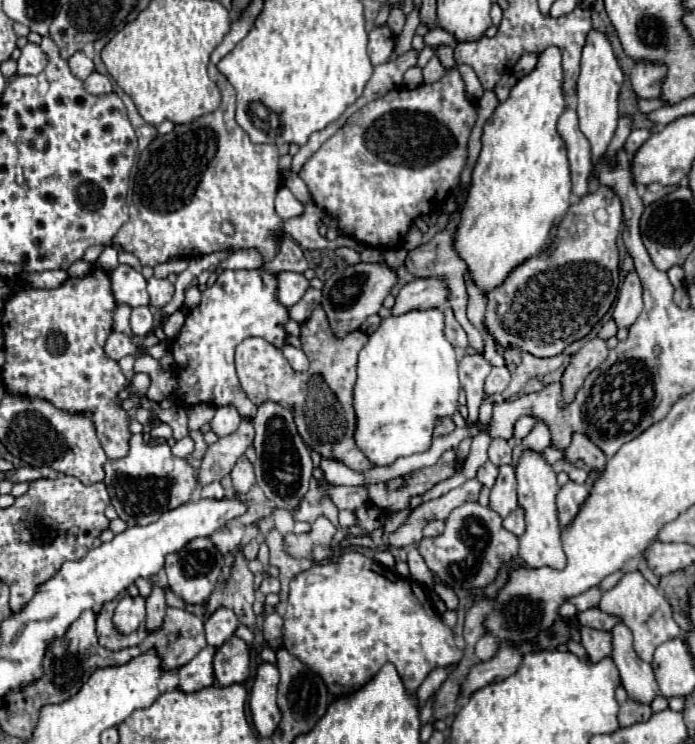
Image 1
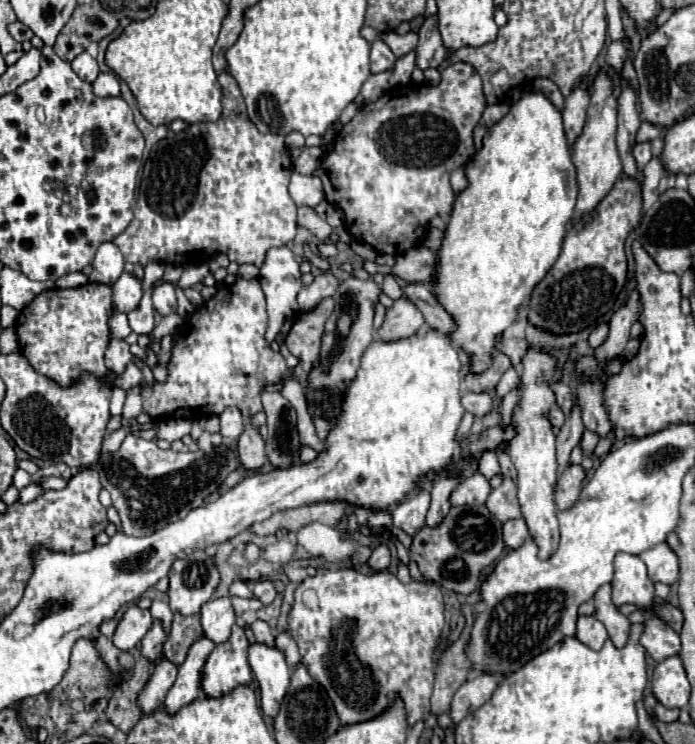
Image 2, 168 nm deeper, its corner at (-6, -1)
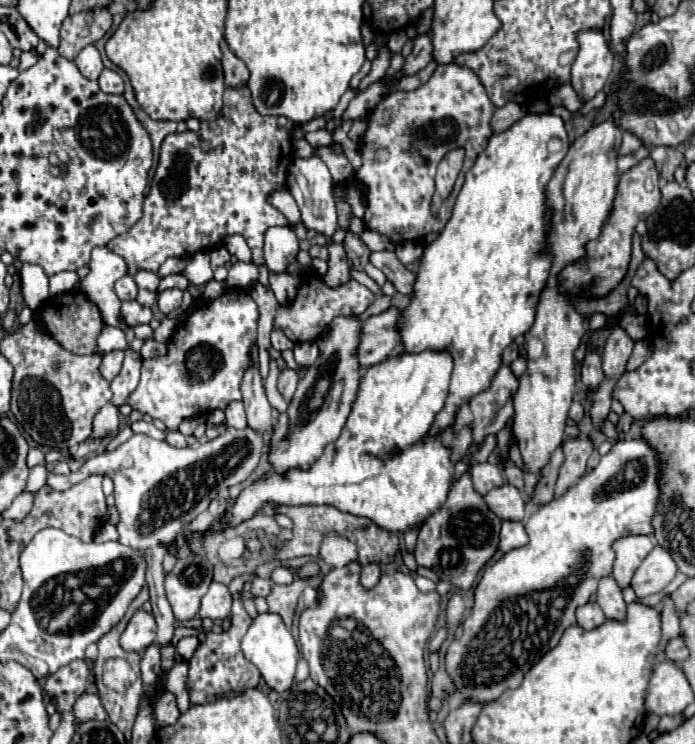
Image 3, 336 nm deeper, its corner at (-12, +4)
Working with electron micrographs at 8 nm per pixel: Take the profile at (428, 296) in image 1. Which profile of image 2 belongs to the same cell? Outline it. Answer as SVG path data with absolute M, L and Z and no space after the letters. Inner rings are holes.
M406 298L394 300L394 304L386 310L386 318L378 328L378 340L402 340L416 334L416 330L424 324L424 316L418 312L414 304Z

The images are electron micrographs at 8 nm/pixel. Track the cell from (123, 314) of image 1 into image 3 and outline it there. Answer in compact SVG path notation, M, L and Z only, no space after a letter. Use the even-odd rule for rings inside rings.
M96 247L90 259L90 273L80 281L80 287L88 295L88 299L92 299L100 307L106 325L118 329L126 329L128 325L122 319L120 313L122 301L118 299L114 285L126 273L128 273L126 261L120 255L116 255L108 247Z

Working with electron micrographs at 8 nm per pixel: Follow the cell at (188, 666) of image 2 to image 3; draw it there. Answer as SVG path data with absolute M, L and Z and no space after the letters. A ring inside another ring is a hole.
M166 691L156 703L156 727L172 725L176 723L178 717L180 717L180 709L176 705L176 695Z

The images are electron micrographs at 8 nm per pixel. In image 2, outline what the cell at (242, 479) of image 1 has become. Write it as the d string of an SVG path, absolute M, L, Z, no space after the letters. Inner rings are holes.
M250 422L244 424L244 432L238 438L238 454L240 454L242 466L248 470L258 470L268 462L266 444L260 436L260 430L254 428Z

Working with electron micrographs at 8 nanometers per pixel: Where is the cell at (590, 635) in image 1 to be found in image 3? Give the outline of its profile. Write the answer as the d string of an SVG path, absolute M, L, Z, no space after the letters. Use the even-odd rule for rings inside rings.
M586 603L584 607L578 607L576 617L578 617L578 625L588 631L600 627L606 621L606 615L602 613L602 609L596 603Z

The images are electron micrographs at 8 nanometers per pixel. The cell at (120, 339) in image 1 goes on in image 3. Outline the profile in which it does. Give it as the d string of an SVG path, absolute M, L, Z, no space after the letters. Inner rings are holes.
M110 351L106 355L102 355L102 365L100 365L100 371L102 375L112 381L120 369L122 369L122 361L124 361L124 351Z

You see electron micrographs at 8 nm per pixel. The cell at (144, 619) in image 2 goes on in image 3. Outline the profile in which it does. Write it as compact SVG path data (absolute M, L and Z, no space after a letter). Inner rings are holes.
M138 609L120 637L120 647L124 651L142 651L154 641L156 641L154 615L146 613L144 609Z

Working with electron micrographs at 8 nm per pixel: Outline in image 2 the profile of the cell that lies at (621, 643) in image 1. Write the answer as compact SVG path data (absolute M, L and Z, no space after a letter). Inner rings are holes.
M604 584L598 588L598 592L594 594L594 606L596 606L594 616L606 626L610 640L618 648L622 648L628 640L630 620L618 610L618 606L614 606L614 602L610 598L610 584Z

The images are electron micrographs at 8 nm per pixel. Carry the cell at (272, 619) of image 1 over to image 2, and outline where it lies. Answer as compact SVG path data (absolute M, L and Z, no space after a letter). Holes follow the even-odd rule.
M288 632L278 634L278 636L276 636L276 646L286 654L288 666L294 670L294 668L300 664L300 654L298 654L298 646L296 646L294 638L292 638Z

